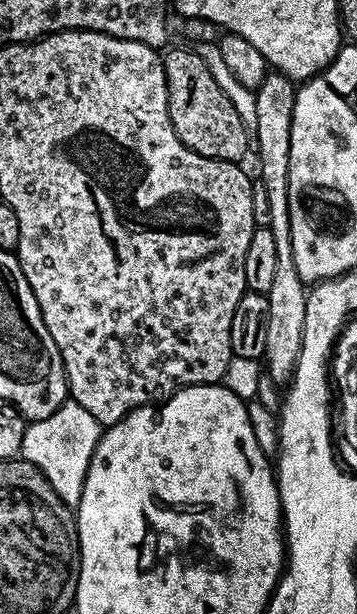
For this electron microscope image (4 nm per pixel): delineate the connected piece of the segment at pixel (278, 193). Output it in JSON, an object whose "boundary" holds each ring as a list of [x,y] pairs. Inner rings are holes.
{"boundary":[[[267,72],[254,91],[256,96],[256,153],[262,165],[260,180],[268,192],[268,229],[276,243],[276,273],[268,295],[268,344],[264,355],[264,370],[274,382],[286,384],[294,377],[294,369],[300,356],[304,336],[304,312],[308,286],[296,272],[296,260],[292,260],[292,232],[288,216],[288,156],[292,152],[292,108],[296,108],[295,79],[277,72]]]}

